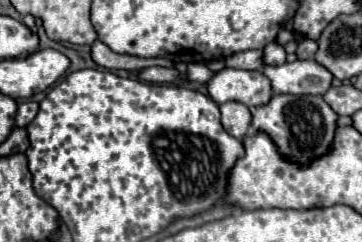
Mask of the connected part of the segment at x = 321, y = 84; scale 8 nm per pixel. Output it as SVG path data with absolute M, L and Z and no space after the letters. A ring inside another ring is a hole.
M293 61L279 67L267 65L263 69L271 81L273 93L295 93L295 95L323 95L331 87L333 75L315 61Z

